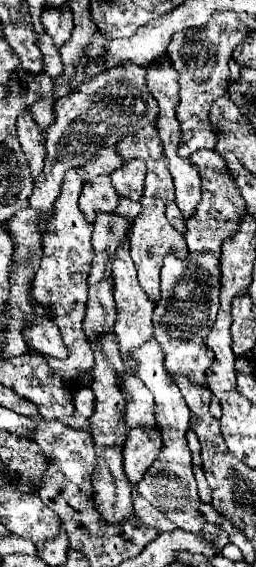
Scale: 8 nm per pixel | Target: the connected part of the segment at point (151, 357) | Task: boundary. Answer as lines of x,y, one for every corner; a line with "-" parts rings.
155,339
135,349
133,359
137,361
137,377
155,395
153,411
155,411
155,421
161,427
161,439
163,439
163,447
159,451
157,461
153,463
153,467
149,467
149,471
145,471
143,479
135,487
141,497
145,497
153,507
167,515
167,519
171,519
173,523
197,521
195,513
185,515
187,511
199,511
197,509
199,495
197,495
197,485
195,485
195,477
191,471
191,451
185,441
185,431
189,429
189,407
185,405
185,399
179,387
173,383
167,369
163,367
163,351

